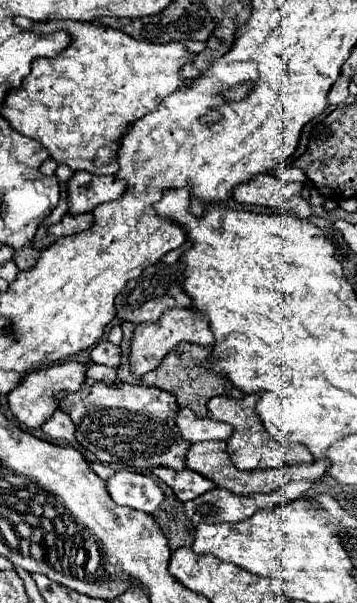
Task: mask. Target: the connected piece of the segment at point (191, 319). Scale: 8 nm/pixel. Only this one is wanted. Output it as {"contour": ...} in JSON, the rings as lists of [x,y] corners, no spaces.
{"contour":[[[177,307],[177,309],[167,309],[167,313],[155,321],[155,323],[141,323],[131,339],[131,369],[137,377],[145,375],[153,367],[161,363],[161,359],[173,351],[181,341],[197,343],[197,345],[213,345],[215,337],[209,329],[209,321],[205,319],[203,313],[197,313],[197,309],[191,307]]]}

